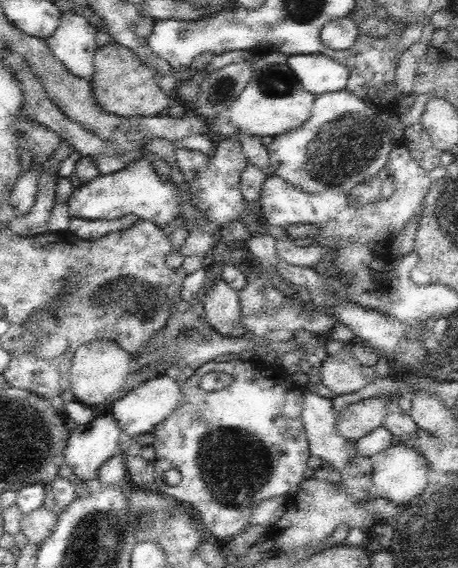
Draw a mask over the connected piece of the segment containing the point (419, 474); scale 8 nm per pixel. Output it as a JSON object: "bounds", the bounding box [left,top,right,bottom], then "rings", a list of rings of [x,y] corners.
{"bounds":[369,442,428,505],"rings":[[[400,442],[386,447],[382,452],[369,457],[372,463],[373,496],[385,498],[396,505],[406,504],[427,487],[428,460],[412,446]]]}

